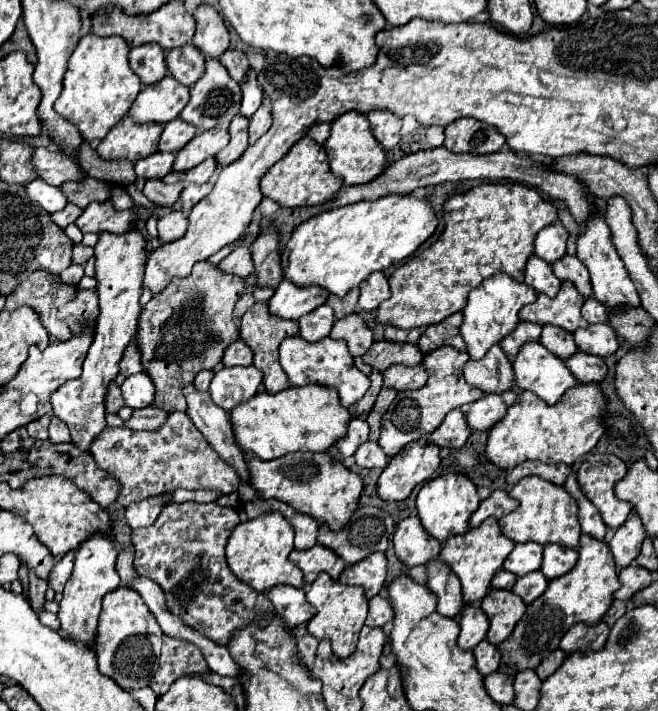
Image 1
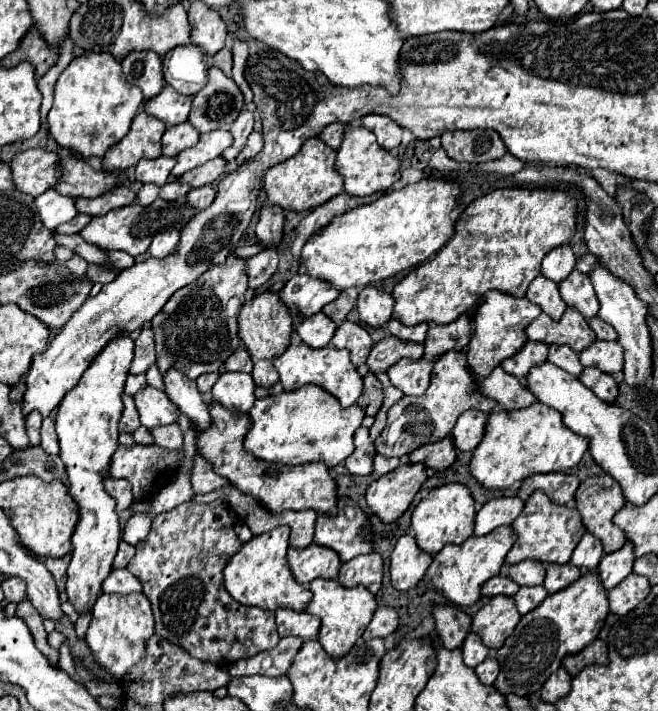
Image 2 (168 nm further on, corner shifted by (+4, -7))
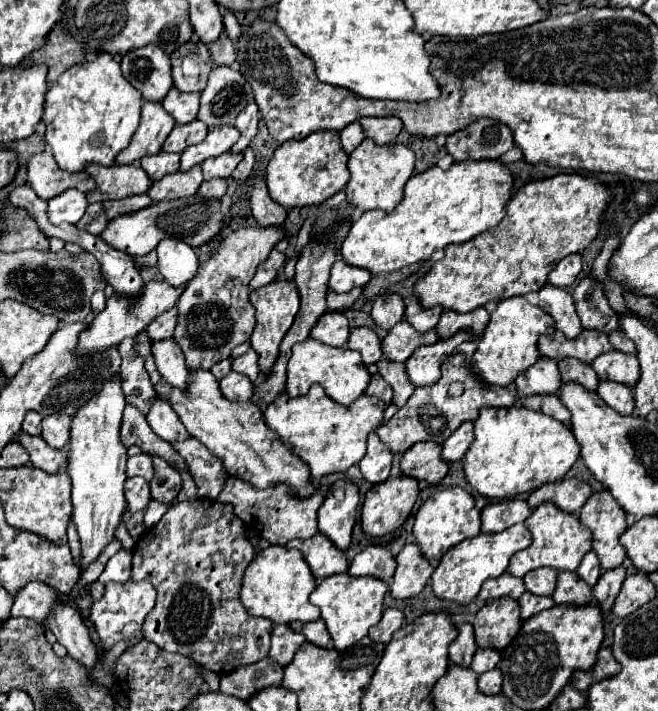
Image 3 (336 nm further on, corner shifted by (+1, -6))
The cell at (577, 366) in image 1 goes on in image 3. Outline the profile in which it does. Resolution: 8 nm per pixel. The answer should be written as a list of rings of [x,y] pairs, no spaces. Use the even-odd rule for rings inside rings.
[[[600,382],[598,394],[618,414],[630,416],[634,412],[634,394],[632,394],[632,388],[624,388],[622,384],[616,384],[616,382]]]

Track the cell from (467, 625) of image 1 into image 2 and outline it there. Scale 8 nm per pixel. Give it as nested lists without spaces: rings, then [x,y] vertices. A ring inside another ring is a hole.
[[[467,633],[465,641],[463,641],[463,661],[467,667],[477,667],[489,653],[489,649],[483,645],[481,637],[477,633]]]

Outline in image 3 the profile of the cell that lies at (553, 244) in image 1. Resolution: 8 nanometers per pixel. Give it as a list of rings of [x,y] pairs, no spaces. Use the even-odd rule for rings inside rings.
[[[572,254],[572,256],[566,256],[564,260],[558,262],[558,266],[550,272],[548,276],[548,282],[552,286],[558,286],[558,288],[566,288],[570,284],[576,282],[576,276],[580,274],[582,270],[582,260],[580,260],[580,254]]]

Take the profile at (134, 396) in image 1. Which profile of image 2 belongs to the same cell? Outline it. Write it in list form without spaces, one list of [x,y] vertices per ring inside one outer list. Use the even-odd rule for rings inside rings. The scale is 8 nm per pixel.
[[[143,387],[141,391],[137,391],[133,395],[133,399],[135,399],[137,411],[139,411],[141,425],[145,425],[147,429],[157,427],[157,425],[175,423],[177,409],[163,391],[159,391],[155,387]]]

